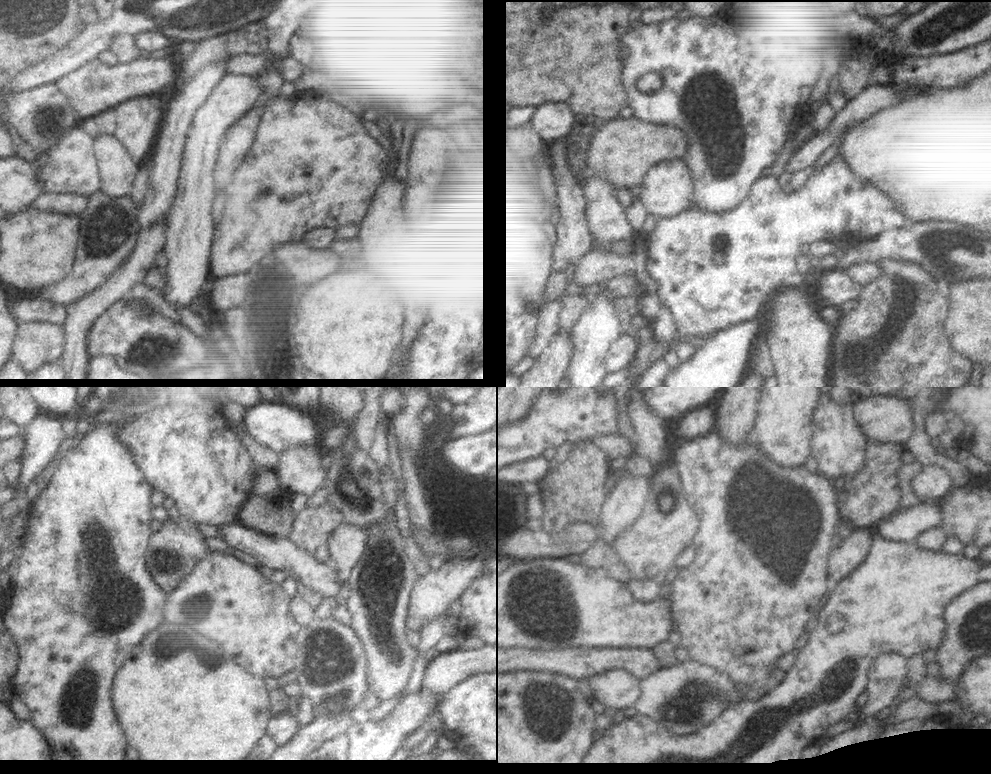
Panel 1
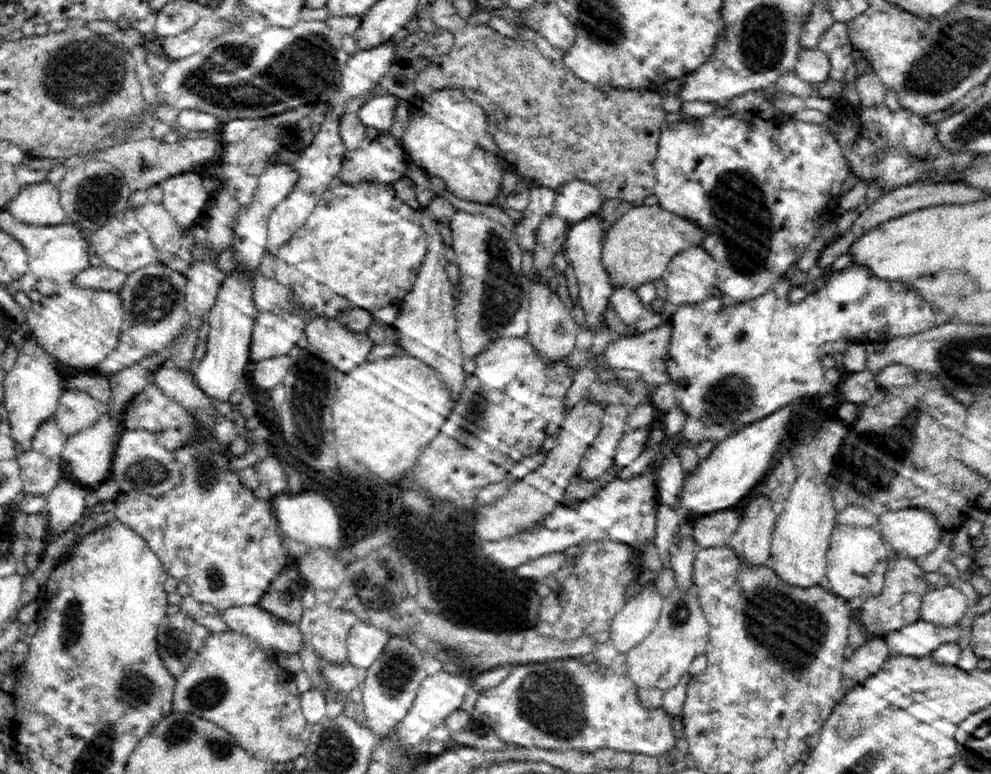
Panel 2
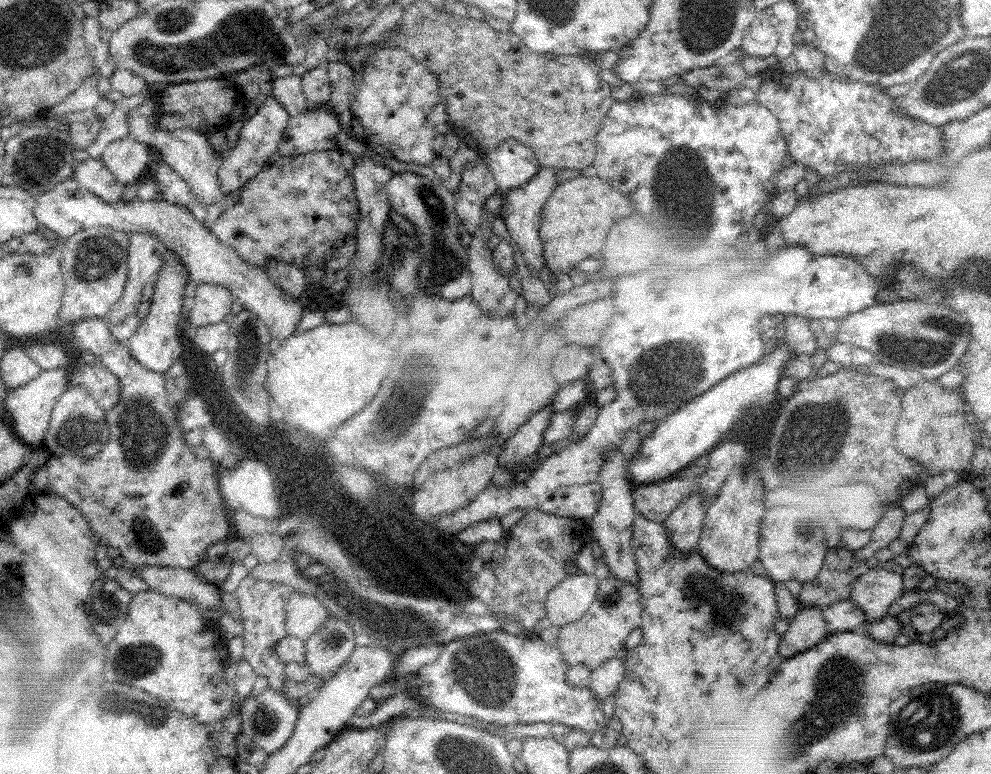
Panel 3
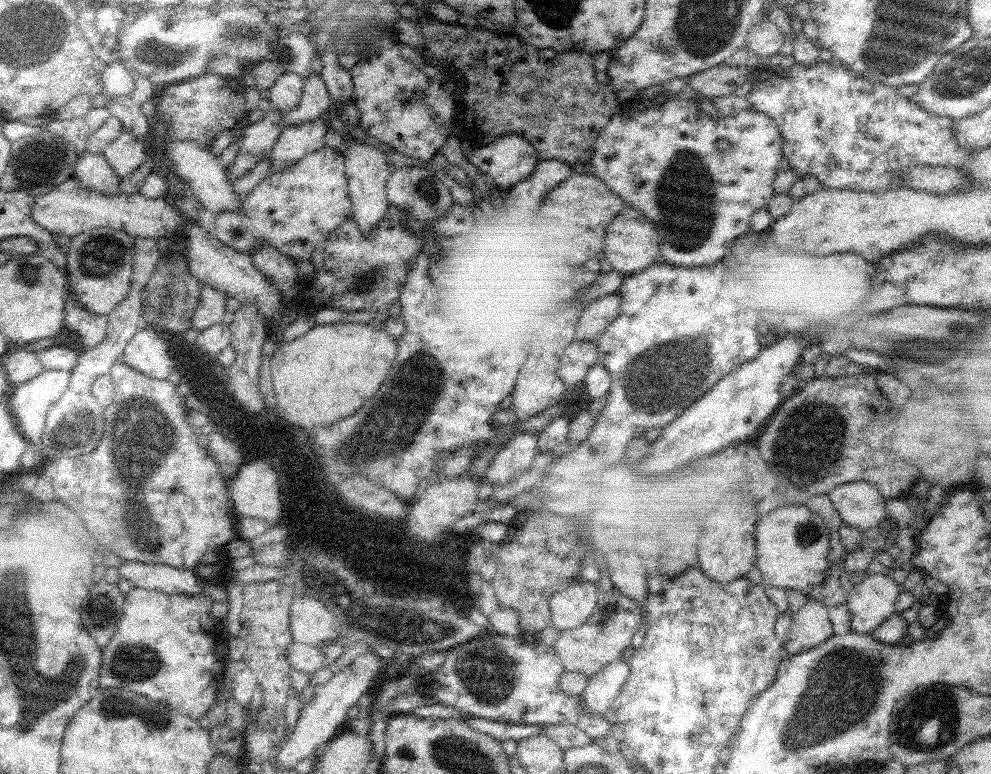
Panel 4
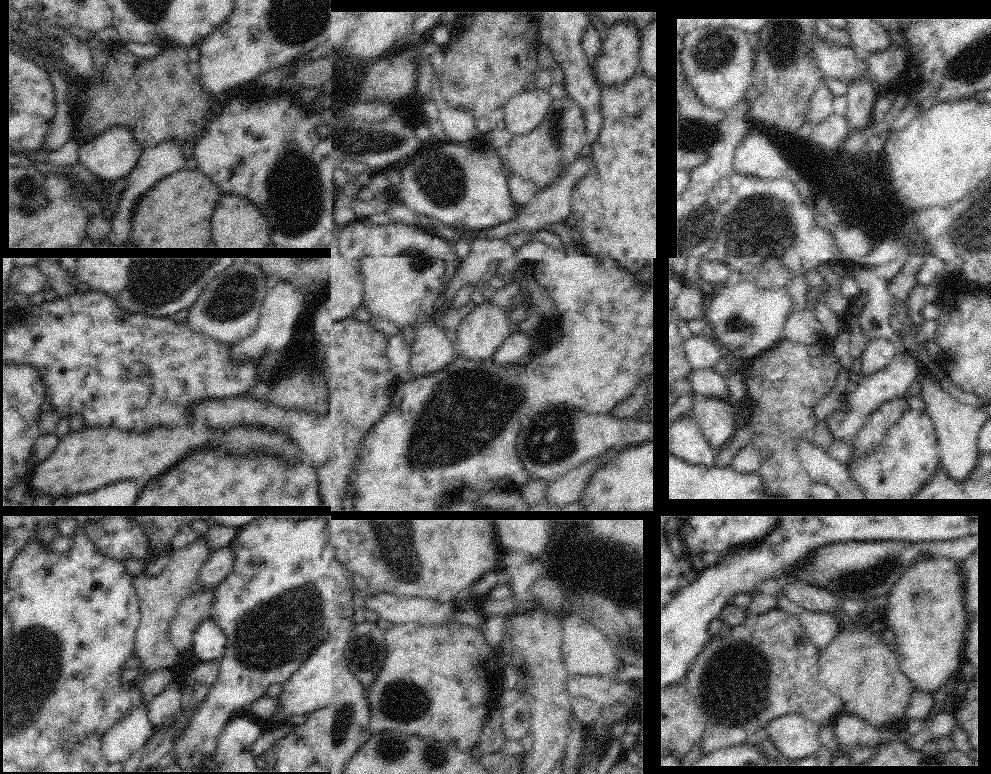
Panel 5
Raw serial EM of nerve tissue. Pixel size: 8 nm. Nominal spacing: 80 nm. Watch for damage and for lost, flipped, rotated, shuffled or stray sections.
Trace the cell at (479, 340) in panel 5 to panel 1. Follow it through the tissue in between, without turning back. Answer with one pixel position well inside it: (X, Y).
(932, 484)

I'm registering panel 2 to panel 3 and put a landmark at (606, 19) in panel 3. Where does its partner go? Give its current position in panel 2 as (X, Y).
(662, 47)

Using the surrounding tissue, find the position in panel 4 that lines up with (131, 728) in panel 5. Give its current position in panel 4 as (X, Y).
(514, 464)

